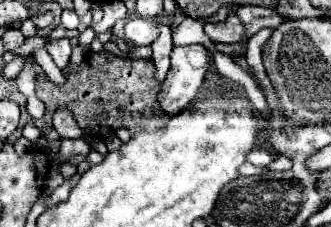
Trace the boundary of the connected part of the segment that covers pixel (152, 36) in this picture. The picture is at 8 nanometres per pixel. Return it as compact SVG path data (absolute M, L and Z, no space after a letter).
M132 16L126 26L126 40L130 40L134 46L150 46L158 38L158 28L150 18Z

